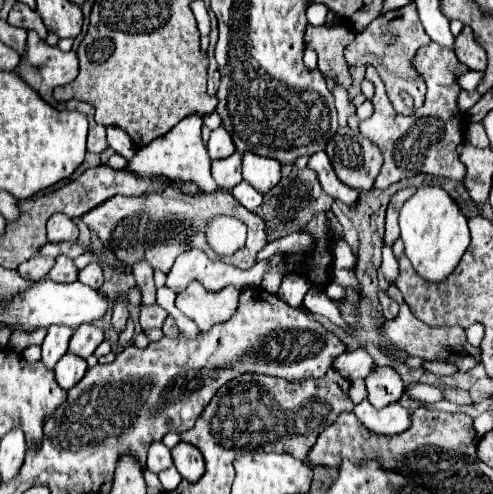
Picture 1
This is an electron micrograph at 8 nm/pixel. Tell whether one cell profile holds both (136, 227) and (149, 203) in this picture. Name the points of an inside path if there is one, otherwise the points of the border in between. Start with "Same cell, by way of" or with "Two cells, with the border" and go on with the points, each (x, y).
Same cell, by way of (135, 221)

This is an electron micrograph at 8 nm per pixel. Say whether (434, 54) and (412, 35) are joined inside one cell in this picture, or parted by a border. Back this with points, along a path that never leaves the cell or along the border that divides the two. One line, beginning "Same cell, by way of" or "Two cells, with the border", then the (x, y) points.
Two cells, with the border (421, 107), (426, 101), (427, 86), (425, 77), (418, 72), (413, 61), (416, 54), (423, 47), (428, 47), (433, 41)

